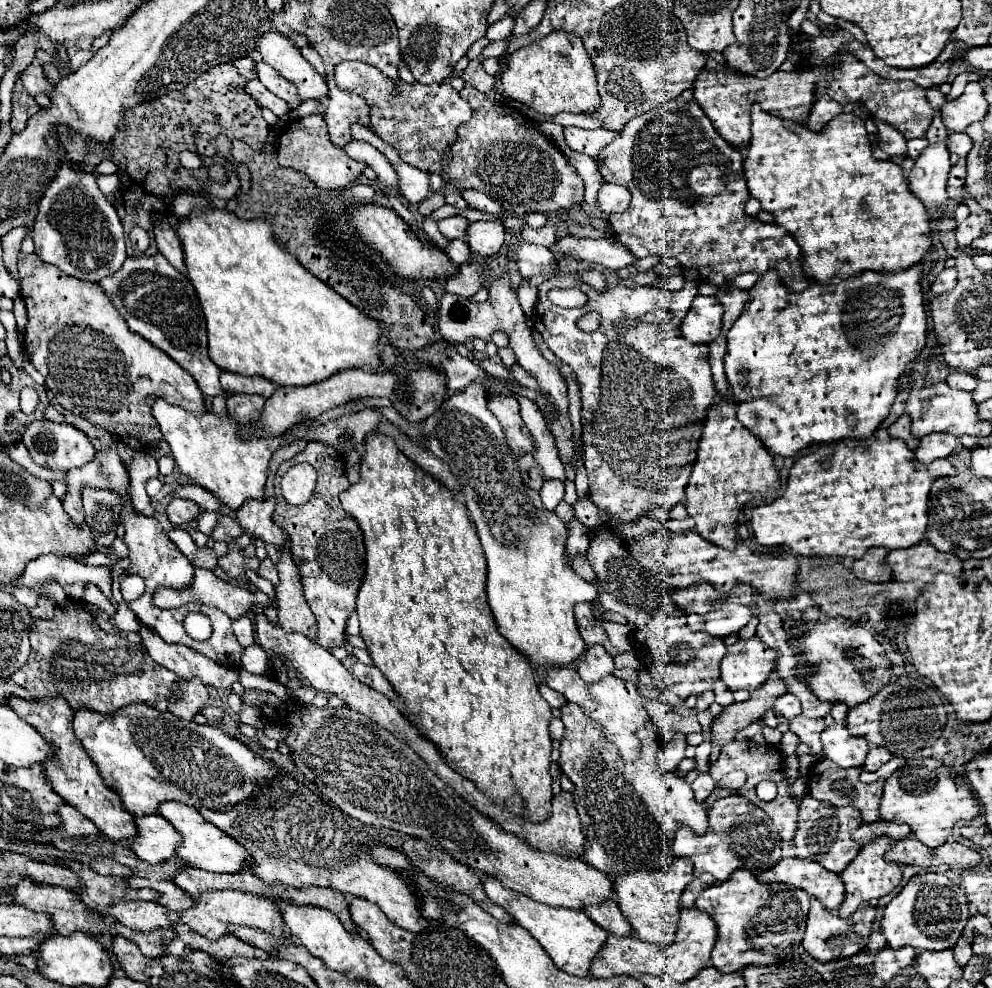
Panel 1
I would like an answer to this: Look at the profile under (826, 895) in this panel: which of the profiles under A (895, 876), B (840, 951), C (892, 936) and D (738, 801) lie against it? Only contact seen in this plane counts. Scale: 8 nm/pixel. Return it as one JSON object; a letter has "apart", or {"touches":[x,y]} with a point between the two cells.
{"A":{"touches":[844,893]},"B":{"touches":[823,904]},"C":"apart","D":{"touches":[769,867]}}

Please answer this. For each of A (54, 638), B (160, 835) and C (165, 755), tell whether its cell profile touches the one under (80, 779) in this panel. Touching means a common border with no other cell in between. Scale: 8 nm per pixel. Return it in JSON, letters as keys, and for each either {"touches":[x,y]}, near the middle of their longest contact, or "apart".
{"A":{"touches":[55,697]},"B":{"touches":[136,829]},"C":{"touches":[98,768]}}

